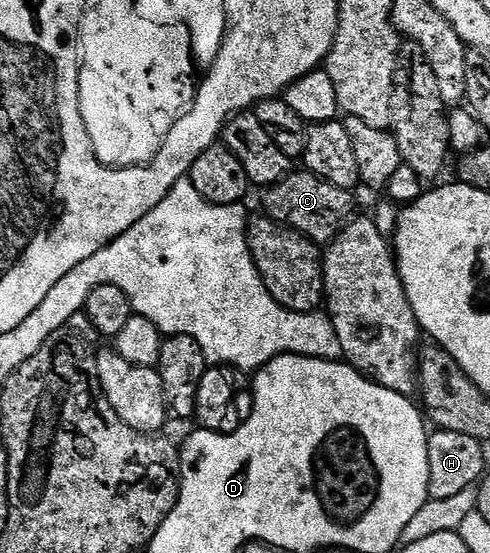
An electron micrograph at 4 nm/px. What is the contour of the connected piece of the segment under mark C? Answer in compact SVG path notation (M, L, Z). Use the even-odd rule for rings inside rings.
M305 171L290 172L283 181L277 181L263 193L266 193L262 197L265 216L297 229L315 243L329 243L356 213L355 194L351 190L332 187L332 183Z

